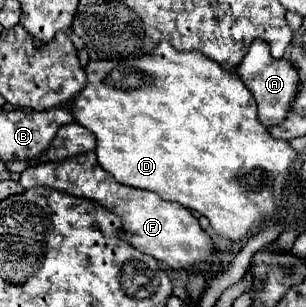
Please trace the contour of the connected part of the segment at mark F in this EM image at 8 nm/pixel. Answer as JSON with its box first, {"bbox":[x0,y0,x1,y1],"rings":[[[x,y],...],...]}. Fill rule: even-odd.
{"bbox":[21,152,215,270],"rings":[[[95,152],[73,156],[63,162],[47,162],[27,168],[21,174],[21,186],[49,186],[55,190],[69,192],[77,198],[95,200],[97,204],[109,208],[123,220],[123,230],[127,232],[127,240],[137,246],[141,252],[157,258],[163,268],[167,270],[179,270],[179,268],[195,268],[203,260],[209,260],[215,250],[211,244],[211,238],[203,232],[197,218],[187,210],[181,208],[181,204],[165,202],[157,194],[149,190],[137,190],[119,184],[109,172],[105,172],[95,158]]]}

